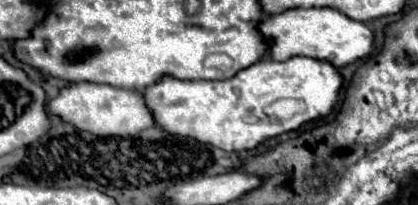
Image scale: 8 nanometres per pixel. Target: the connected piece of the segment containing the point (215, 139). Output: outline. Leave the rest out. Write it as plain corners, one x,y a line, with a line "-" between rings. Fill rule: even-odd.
295,56
285,62
259,60
229,80
177,80
167,76
143,92
149,108
153,108
157,126
165,128
165,132
189,136
227,152
241,152
257,148
267,138
329,116
339,100
341,86
343,76
329,60
-
277,98
301,98
307,102
307,112
291,120
271,118
265,114
265,108

